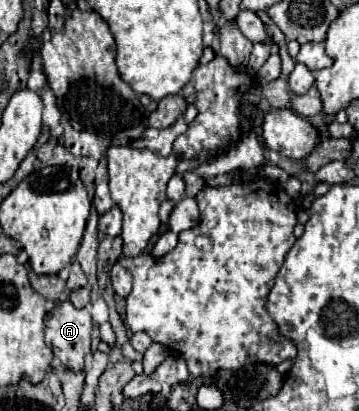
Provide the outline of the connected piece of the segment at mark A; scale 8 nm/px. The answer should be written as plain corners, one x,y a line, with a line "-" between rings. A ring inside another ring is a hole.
68,300
60,302
56,310
48,314
46,332
46,342
50,342
54,356
58,356
68,370
82,372
84,358
90,352
90,312
86,308
74,308

